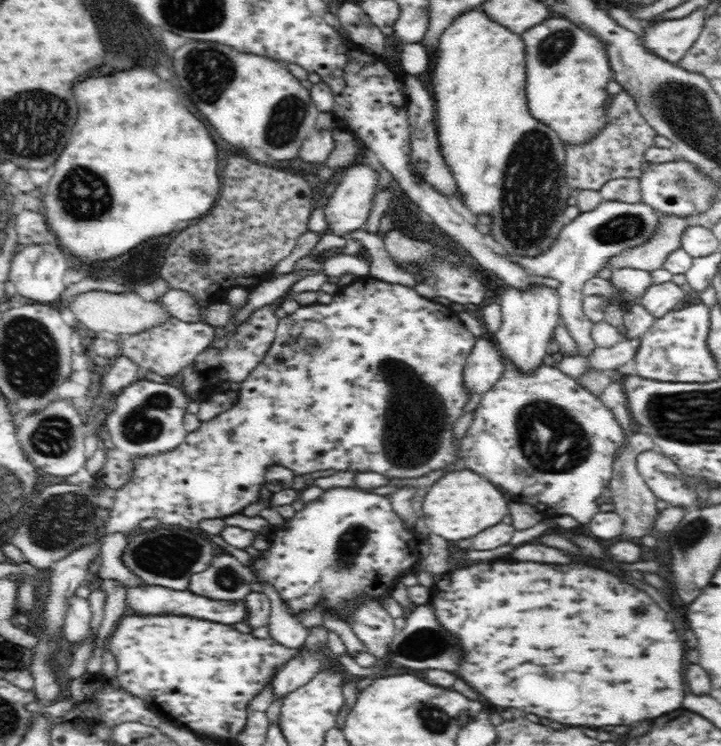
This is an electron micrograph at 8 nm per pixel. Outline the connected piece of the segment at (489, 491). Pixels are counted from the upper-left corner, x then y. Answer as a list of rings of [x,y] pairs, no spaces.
[[[459,467],[439,478],[432,486],[426,489],[426,497],[423,500],[422,512],[425,523],[434,534],[446,538],[446,540],[464,540],[472,538],[478,532],[500,524],[502,518],[508,514],[508,502],[498,492],[496,486],[486,482],[480,473],[471,469]]]

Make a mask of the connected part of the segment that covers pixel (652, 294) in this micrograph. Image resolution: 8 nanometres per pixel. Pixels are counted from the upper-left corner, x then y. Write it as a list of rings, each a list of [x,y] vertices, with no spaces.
[[[672,281],[653,284],[647,289],[640,303],[650,314],[653,314],[658,319],[671,310],[686,306],[686,302],[684,302],[686,295],[687,293]]]

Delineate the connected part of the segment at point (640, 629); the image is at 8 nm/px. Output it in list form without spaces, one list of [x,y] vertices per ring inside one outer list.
[[[492,562],[492,564],[474,564],[468,568],[454,570],[450,574],[444,574],[442,580],[436,584],[432,596],[432,609],[438,617],[440,624],[450,630],[454,636],[460,638],[466,656],[460,668],[460,676],[478,690],[490,704],[502,706],[502,710],[514,708],[519,712],[524,710],[528,714],[538,714],[542,718],[550,718],[554,722],[566,724],[566,726],[626,726],[634,722],[642,722],[648,718],[658,718],[662,714],[668,714],[682,706],[686,688],[684,688],[684,676],[682,676],[682,660],[684,660],[684,642],[670,622],[668,614],[658,608],[658,604],[642,590],[620,582],[620,578],[600,570],[590,568],[582,564],[532,564],[532,562]]]

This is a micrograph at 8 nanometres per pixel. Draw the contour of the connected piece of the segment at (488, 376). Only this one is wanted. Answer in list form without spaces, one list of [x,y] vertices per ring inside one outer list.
[[[484,334],[475,339],[475,347],[472,348],[462,372],[468,395],[486,392],[496,384],[504,372],[501,361],[501,352],[493,338]]]

